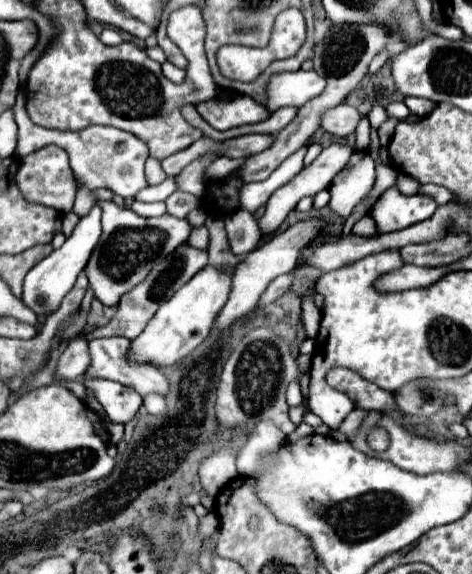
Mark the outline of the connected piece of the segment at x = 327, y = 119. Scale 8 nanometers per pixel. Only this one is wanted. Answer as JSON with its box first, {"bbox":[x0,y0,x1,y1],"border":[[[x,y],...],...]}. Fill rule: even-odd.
{"bbox":[320,103,360,137],"border":[[[340,103],[340,105],[322,113],[320,125],[322,125],[322,129],[326,129],[332,135],[346,137],[346,135],[354,133],[358,121],[360,121],[360,113],[354,107]]]}

